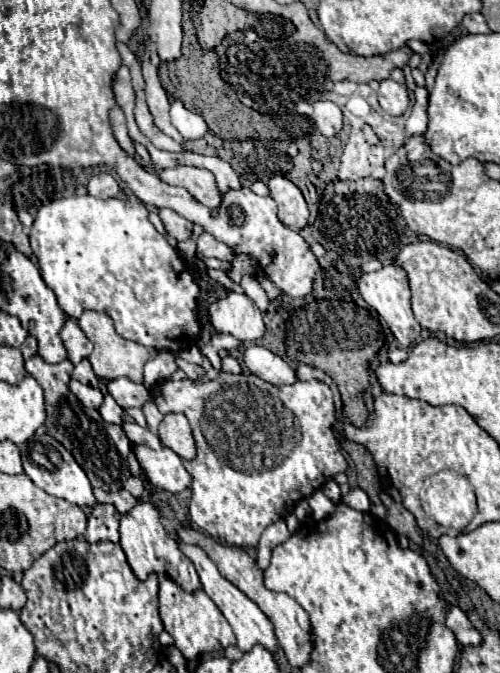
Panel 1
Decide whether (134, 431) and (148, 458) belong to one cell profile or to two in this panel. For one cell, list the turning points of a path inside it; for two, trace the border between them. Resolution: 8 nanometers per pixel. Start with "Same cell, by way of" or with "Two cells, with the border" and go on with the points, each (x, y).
Two cells, with the border (133, 446), (142, 444), (147, 445), (148, 447), (151, 447), (155, 450), (160, 450), (163, 446)

